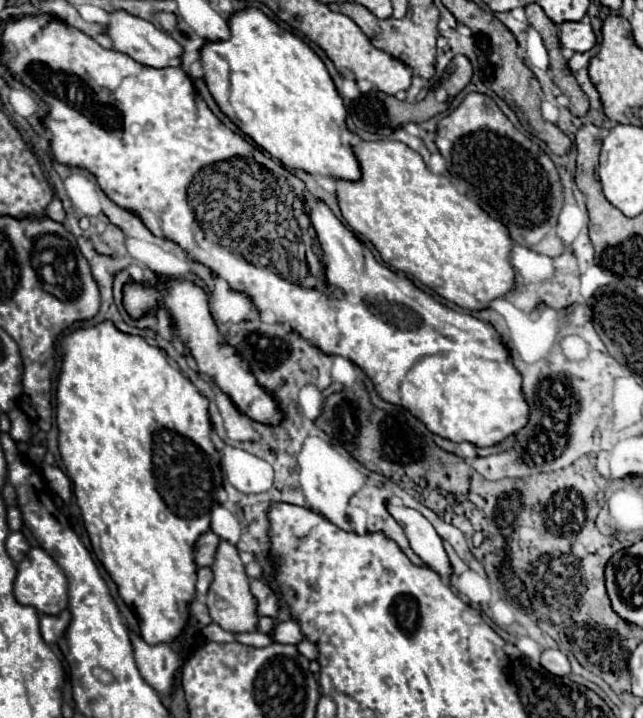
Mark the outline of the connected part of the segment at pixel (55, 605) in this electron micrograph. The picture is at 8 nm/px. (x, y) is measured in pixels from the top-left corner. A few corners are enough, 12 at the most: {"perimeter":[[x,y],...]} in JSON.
{"perimeter":[[42,550],[18,564],[14,596],[40,614],[68,608],[68,580]]}

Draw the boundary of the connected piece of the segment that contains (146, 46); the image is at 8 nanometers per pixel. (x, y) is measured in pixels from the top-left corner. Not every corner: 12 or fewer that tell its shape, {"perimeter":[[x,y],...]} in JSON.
{"perimeter":[[124,10],[110,14],[114,46],[152,68],[166,68],[182,46]]}

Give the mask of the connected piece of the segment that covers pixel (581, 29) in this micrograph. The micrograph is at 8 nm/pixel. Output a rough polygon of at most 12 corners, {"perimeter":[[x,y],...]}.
{"perimeter":[[564,22],[560,42],[574,52],[588,52],[596,34],[588,22]]}

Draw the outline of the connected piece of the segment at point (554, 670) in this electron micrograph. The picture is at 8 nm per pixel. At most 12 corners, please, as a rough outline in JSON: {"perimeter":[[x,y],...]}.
{"perimeter":[[544,650],[540,664],[556,676],[570,674],[562,650]]}

